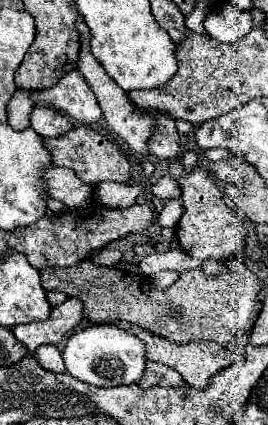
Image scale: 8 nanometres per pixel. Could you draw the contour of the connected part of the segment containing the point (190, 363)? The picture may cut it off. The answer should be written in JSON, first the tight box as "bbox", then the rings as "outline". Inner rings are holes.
{"bbox":[112,322,244,388],"outline":[[[112,322],[116,328],[122,328],[122,330],[130,330],[134,332],[134,336],[138,336],[142,342],[144,342],[144,350],[146,350],[146,358],[148,360],[154,360],[154,362],[160,362],[160,364],[166,364],[174,370],[180,372],[180,376],[186,380],[186,384],[190,384],[192,388],[206,388],[208,386],[208,380],[220,372],[222,368],[234,364],[234,362],[242,362],[244,356],[238,354],[238,352],[232,352],[216,342],[190,342],[190,344],[176,344],[176,342],[170,342],[166,338],[160,338],[156,334],[150,334],[148,330],[140,328],[140,326],[134,326],[134,324],[128,324],[128,322]]]}

